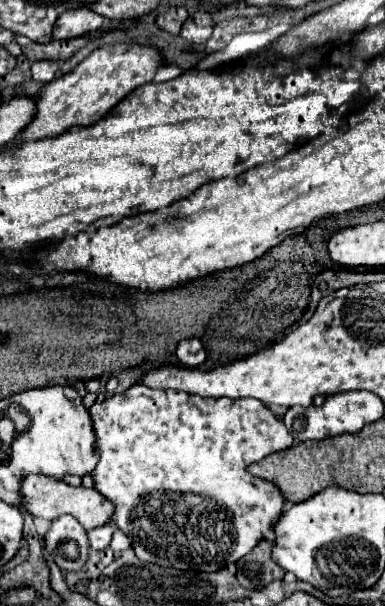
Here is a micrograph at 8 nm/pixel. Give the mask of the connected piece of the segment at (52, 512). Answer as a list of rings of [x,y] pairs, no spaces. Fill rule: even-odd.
[[[24,476],[20,482],[20,492],[24,498],[24,508],[38,518],[46,518],[46,520],[56,520],[62,514],[70,514],[74,516],[86,530],[92,530],[96,526],[108,524],[110,516],[112,516],[112,504],[108,504],[108,500],[104,500],[102,496],[98,496],[98,492],[94,488],[84,488],[84,486],[68,486],[62,480],[48,480],[44,476]]]

